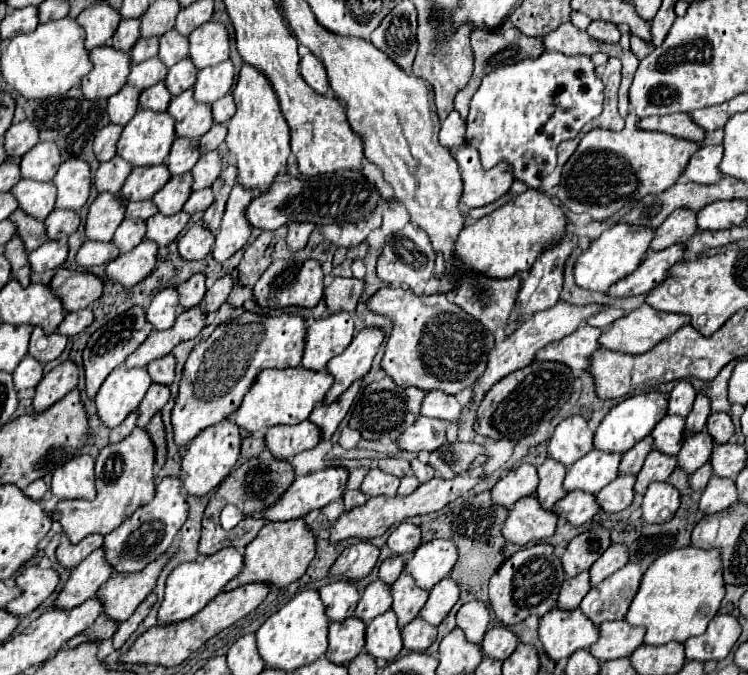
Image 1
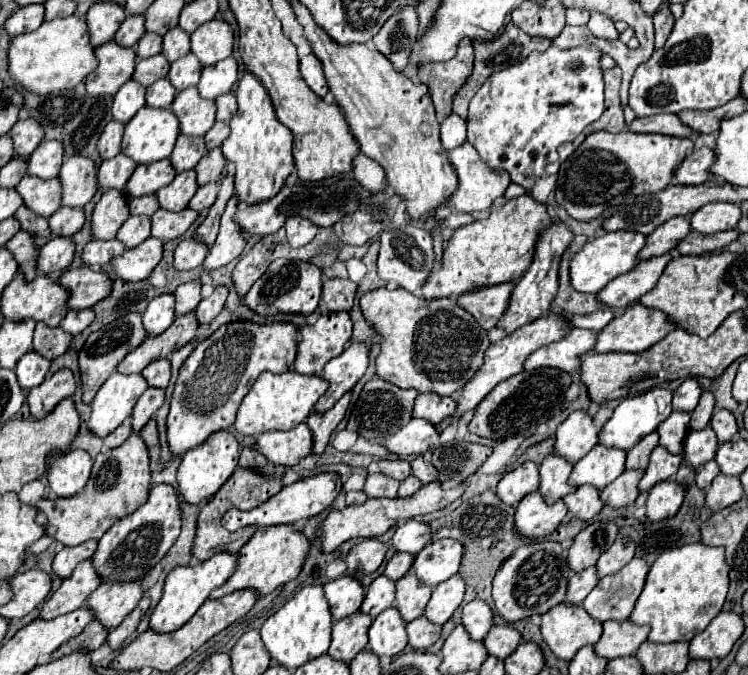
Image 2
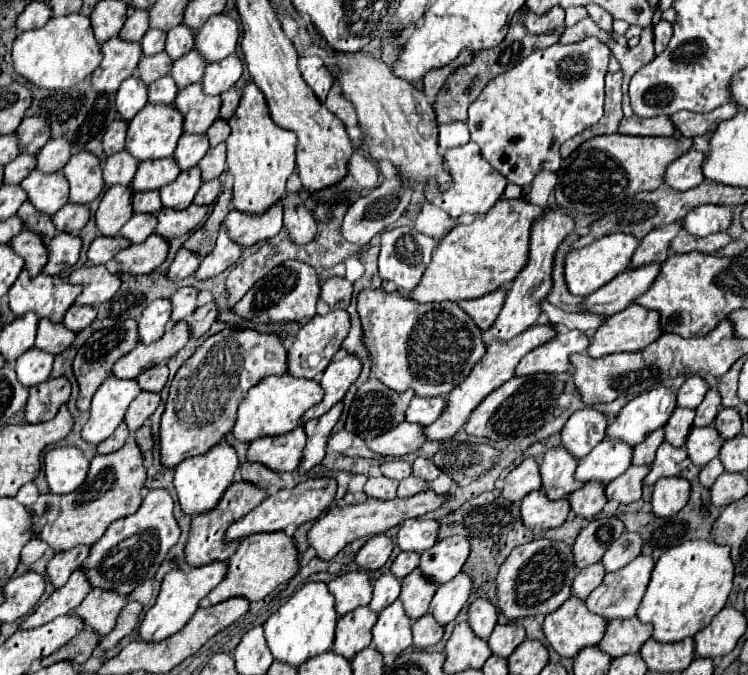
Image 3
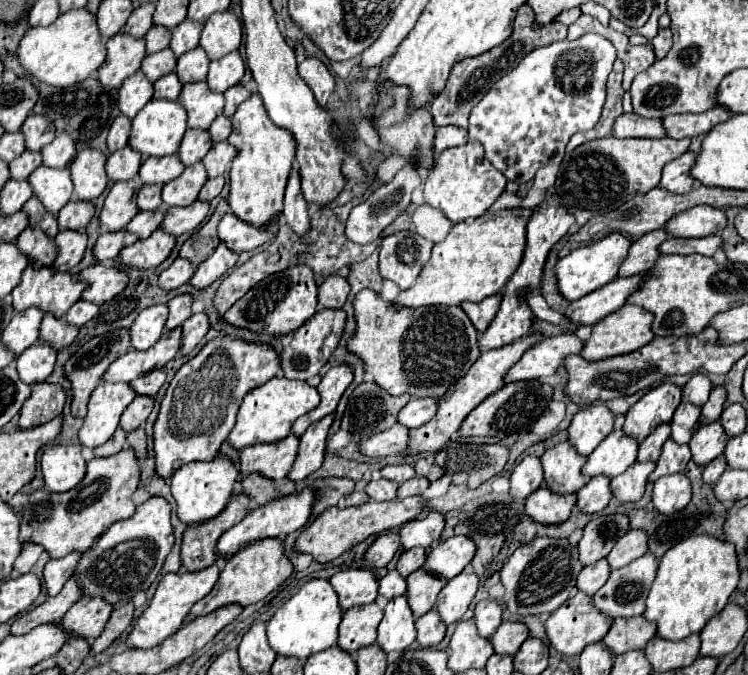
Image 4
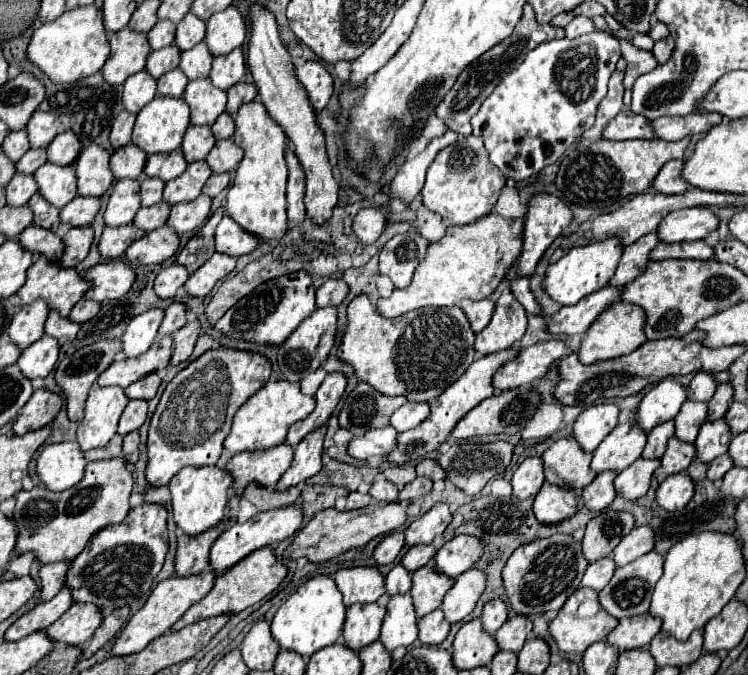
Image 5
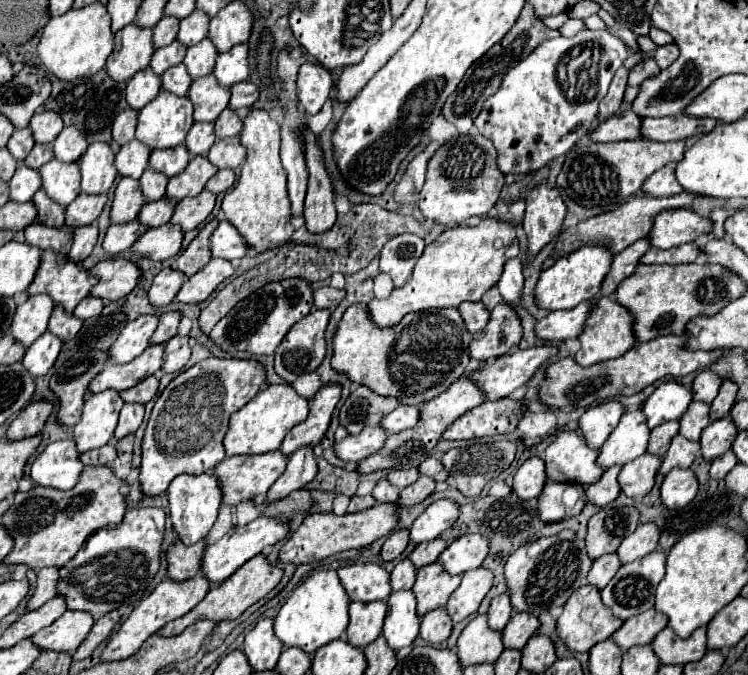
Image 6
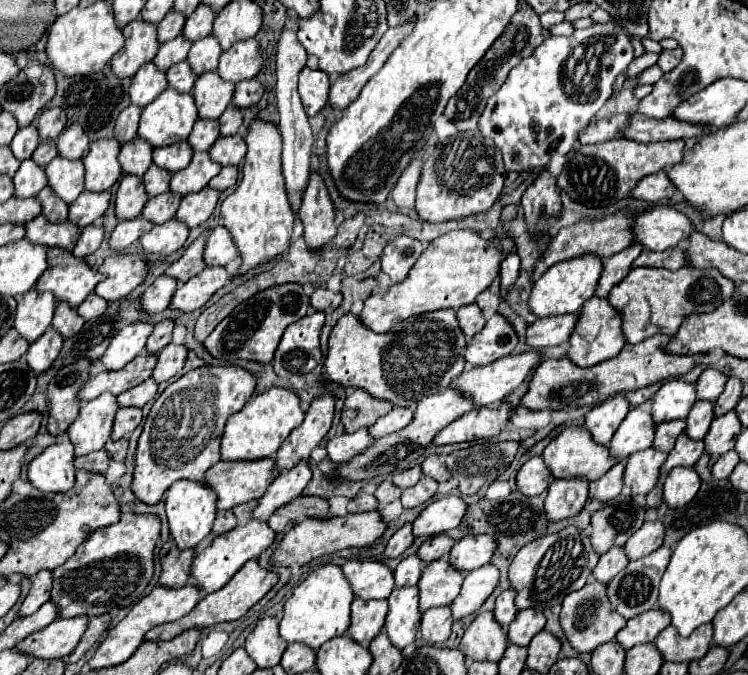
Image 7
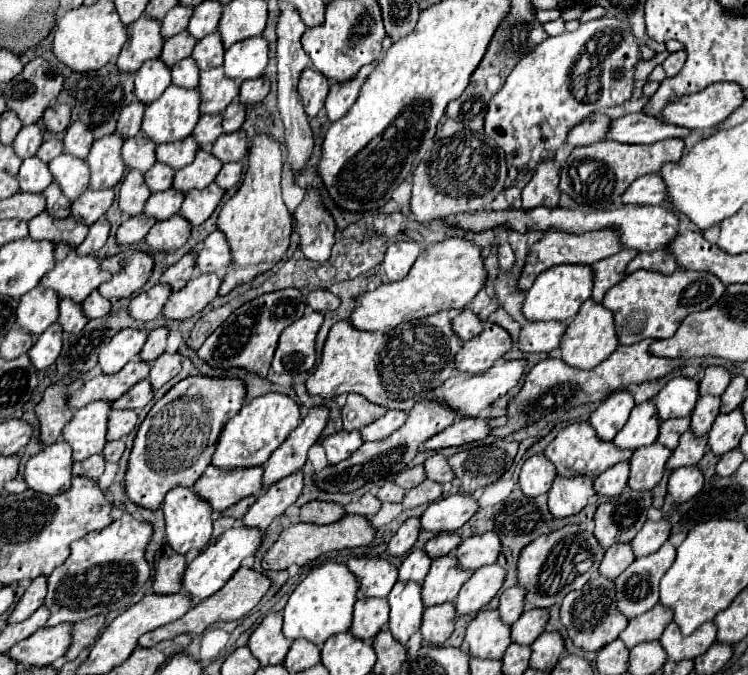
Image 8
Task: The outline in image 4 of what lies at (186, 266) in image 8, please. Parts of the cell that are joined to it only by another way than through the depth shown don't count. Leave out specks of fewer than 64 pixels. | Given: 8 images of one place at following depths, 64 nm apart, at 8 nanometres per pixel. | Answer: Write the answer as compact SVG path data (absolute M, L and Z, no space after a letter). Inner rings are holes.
M222 198L220 204L216 206L214 214L210 216L210 220L200 228L196 230L196 234L192 238L188 238L182 248L180 248L180 256L182 258L188 258L194 262L194 266L198 266L200 262L204 262L214 250L216 250L216 244L218 244L218 222L224 218L224 214L230 212L230 206L228 206L228 200Z

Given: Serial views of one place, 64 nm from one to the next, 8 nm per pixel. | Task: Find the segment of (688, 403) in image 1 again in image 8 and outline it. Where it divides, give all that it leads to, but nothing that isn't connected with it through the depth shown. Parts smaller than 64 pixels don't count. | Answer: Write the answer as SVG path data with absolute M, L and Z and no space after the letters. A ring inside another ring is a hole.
M708 366L700 380L700 396L720 396L730 384L732 374L722 366Z

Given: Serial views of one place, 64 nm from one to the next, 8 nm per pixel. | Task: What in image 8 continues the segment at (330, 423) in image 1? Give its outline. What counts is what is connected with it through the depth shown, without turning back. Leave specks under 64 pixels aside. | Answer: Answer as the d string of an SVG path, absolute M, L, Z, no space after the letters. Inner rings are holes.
M302 470L274 482L252 504L252 508L244 516L244 526L258 526L258 528L266 530L276 516L282 516L286 512L286 508L296 502L296 498L302 494L302 486L304 486Z

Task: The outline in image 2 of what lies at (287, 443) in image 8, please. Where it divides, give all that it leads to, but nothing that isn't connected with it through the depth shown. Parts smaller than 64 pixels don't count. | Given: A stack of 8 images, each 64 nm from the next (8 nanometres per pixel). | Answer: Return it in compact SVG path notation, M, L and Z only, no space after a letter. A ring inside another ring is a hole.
M352 342L340 356L332 358L326 366L322 376L330 382L324 396L316 402L316 412L330 410L344 392L352 390L354 384L364 376L370 358L370 344L368 342Z

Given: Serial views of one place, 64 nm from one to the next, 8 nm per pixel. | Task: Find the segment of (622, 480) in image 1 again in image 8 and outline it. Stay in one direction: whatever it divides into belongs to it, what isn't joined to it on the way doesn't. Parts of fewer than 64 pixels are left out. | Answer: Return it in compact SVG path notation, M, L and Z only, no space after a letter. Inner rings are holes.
M652 444L636 450L630 458L630 478L628 486L632 490L652 490L664 474L664 464L670 458L670 450L662 444Z

